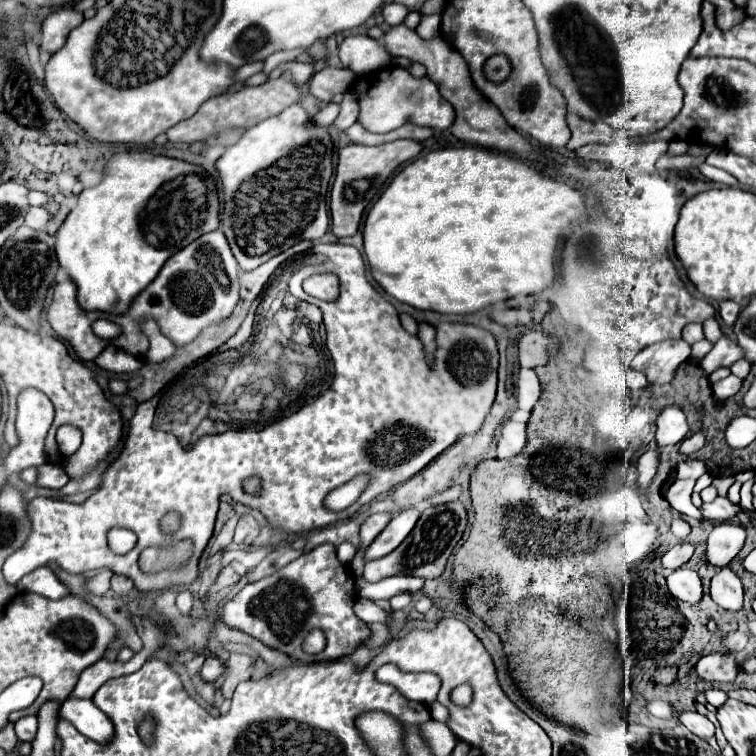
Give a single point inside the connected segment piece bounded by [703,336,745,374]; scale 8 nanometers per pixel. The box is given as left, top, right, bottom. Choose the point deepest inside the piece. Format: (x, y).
(725, 352)

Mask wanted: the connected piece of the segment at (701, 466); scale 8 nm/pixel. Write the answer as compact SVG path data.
M685 460L685 462L681 462L677 466L677 478L693 478L693 480L697 480L705 472L707 472L707 466L701 460Z

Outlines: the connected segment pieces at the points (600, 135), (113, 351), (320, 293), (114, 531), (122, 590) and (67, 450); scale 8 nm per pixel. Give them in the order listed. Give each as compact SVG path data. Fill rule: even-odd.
M567 114L567 122L571 128L571 140L567 142L567 150L577 150L585 144L609 144L615 138L615 130L601 122L587 122L573 114Z
M107 346L97 358L95 364L107 372L115 372L115 374L127 374L127 372L135 372L143 366L143 362L135 356L129 356L127 352L115 348L115 346Z
M319 274L319 276L311 276L303 282L303 288L307 294L321 298L321 300L335 300L339 294L339 284L337 278L333 274Z
M111 528L107 534L109 534L107 536L109 548L115 554L125 554L135 546L135 534L131 530L127 530L127 528Z
M115 574L115 576L111 578L111 590L113 590L115 594L123 596L123 594L127 594L131 588L133 588L133 580L131 580L131 578L119 576L119 574Z
M71 425L61 426L56 433L57 448L63 456L75 454L77 448L81 446L82 434L81 431Z

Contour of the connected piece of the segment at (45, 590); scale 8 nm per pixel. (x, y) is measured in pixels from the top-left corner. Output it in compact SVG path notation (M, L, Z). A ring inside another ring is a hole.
M47 566L37 568L31 574L27 574L25 578L21 578L17 584L17 590L19 592L37 592L37 594L41 594L45 598L53 598L53 600L69 594L69 588L63 582L59 582L59 578Z

